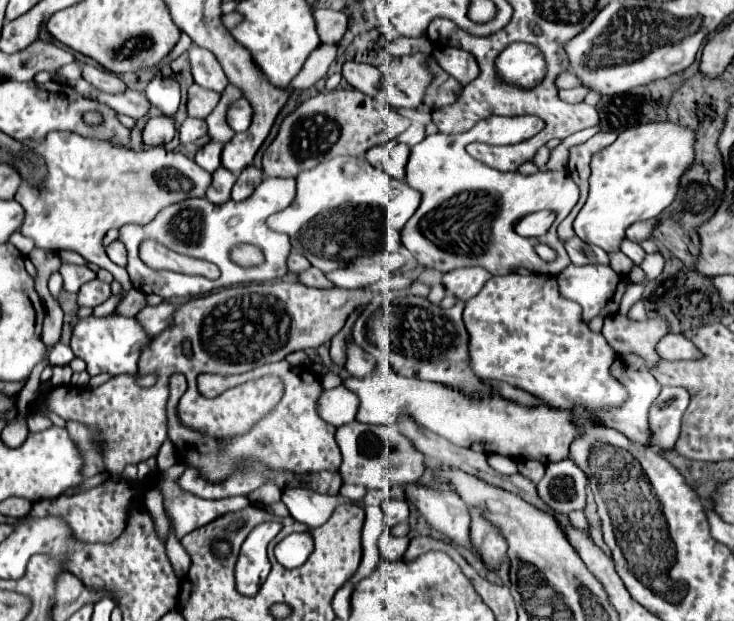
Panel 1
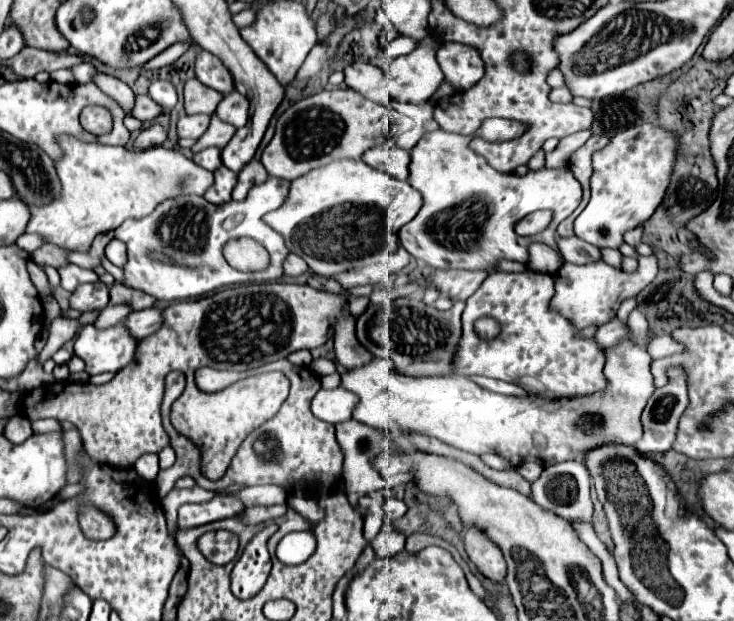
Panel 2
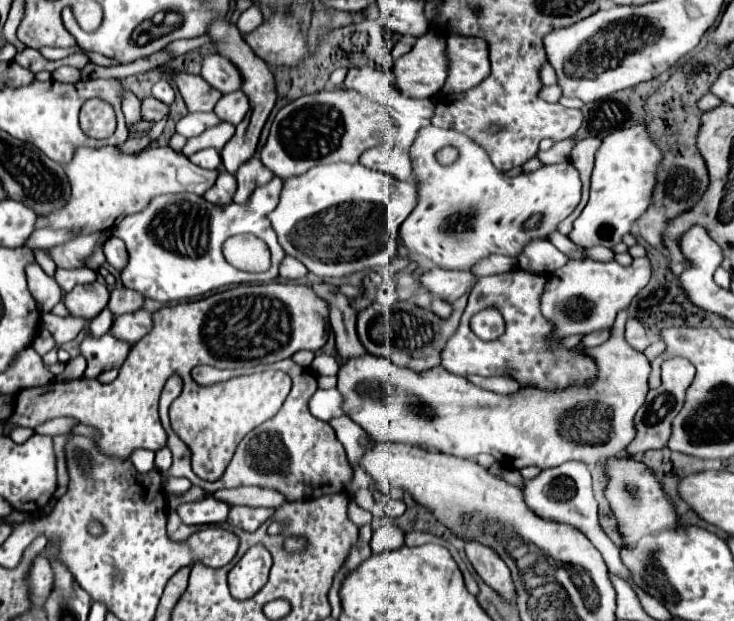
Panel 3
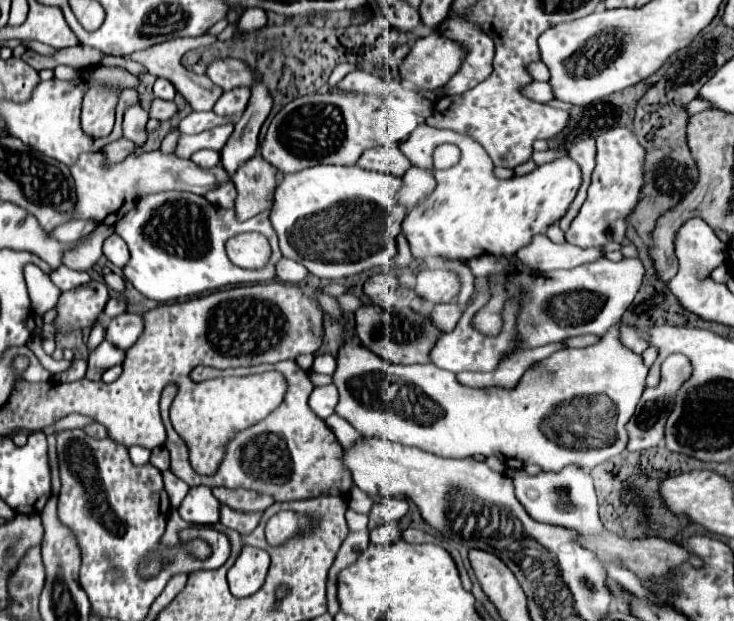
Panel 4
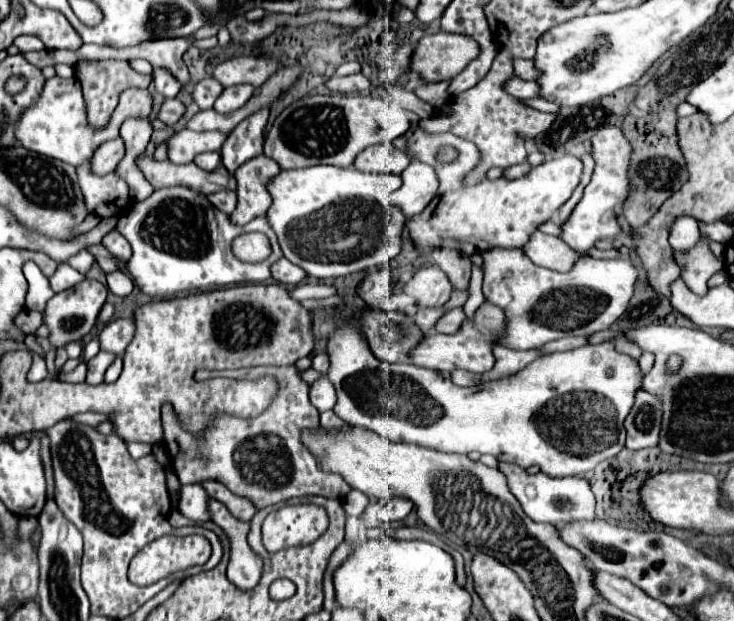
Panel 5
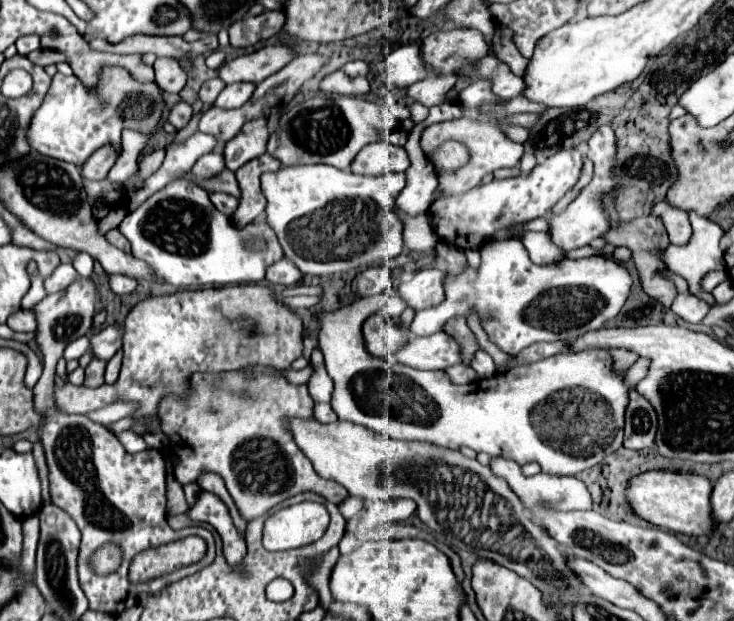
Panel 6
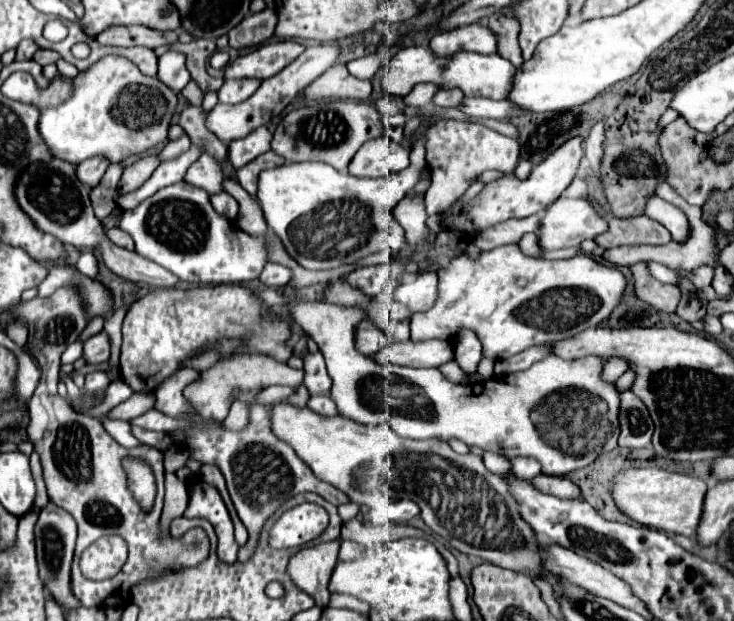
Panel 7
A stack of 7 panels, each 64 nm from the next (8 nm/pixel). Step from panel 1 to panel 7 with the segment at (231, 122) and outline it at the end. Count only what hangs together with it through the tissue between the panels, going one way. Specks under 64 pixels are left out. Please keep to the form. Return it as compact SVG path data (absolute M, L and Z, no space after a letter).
M256 78L224 80L222 88L218 90L218 98L220 98L220 102L226 102L226 104L238 104L238 102L248 100L258 90L260 84L262 84L262 80L256 80Z

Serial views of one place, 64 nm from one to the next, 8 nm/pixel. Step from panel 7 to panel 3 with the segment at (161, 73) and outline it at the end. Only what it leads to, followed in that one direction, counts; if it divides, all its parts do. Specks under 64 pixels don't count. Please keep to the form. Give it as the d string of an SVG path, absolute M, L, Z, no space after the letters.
M162 78L162 80L158 80L158 82L154 84L152 96L158 98L158 100L162 100L164 104L172 104L172 102L174 102L174 88L170 86L170 82L168 82L166 78Z

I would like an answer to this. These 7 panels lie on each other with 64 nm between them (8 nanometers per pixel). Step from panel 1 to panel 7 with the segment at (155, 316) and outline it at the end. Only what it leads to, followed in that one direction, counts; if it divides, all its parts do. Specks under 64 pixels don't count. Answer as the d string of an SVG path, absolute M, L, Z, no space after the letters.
M104 332L92 336L84 342L82 358L86 360L86 364L100 364L110 358L110 344L108 344L108 338Z

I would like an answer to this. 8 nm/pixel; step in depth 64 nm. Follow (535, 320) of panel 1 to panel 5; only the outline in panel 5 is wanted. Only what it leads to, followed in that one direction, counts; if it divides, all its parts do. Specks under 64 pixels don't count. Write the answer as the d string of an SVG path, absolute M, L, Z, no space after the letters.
M482 304L474 316L474 320L466 320L464 326L456 334L430 334L420 340L420 344L410 354L410 364L424 366L440 372L450 372L456 368L470 370L470 372L488 372L494 366L492 356L492 344L496 344L496 334L500 334L504 328L504 314L500 308L492 304Z

